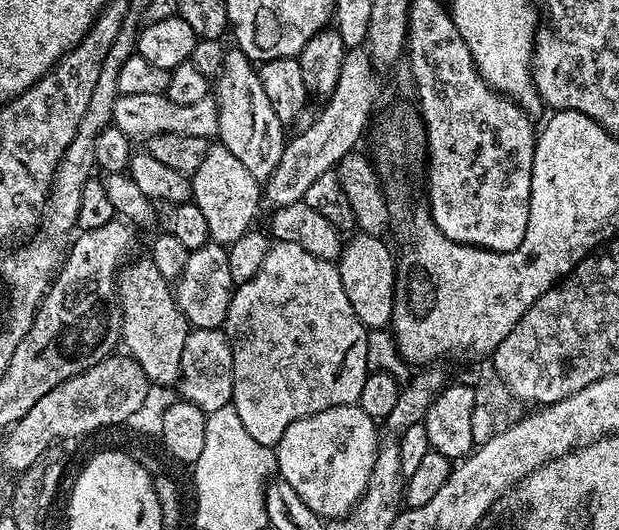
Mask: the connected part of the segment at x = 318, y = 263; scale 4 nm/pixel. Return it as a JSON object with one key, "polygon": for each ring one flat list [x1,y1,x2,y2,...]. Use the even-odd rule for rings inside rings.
{"polygon":[[296,242,271,243,255,276,235,287,224,331,232,350,232,405,248,434,264,446,277,446,284,430,300,418,336,406,357,404,360,390,364,390,366,363,370,360,368,329,356,316,337,267,308,254]]}

